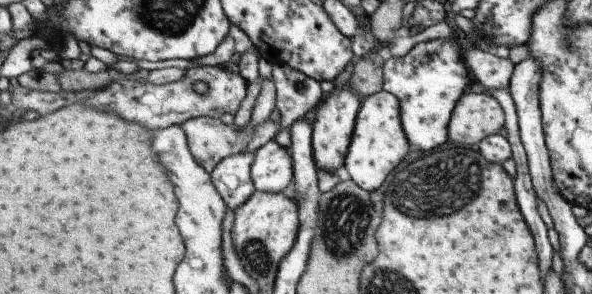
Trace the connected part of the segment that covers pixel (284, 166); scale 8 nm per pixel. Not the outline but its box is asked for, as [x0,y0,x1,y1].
[250,138,292,193]

